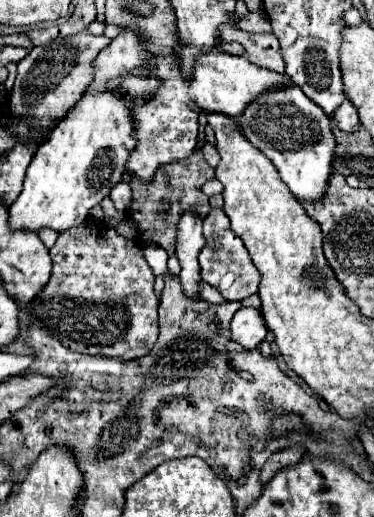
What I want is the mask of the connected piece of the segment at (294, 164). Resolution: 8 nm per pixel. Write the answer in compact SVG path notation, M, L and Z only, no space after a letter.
M288 84L286 88L260 94L260 98L252 100L244 114L240 114L236 120L248 142L252 142L252 146L274 162L282 180L296 198L318 200L324 196L328 178L332 174L336 140L330 130L330 118L314 102L310 102L298 86Z

